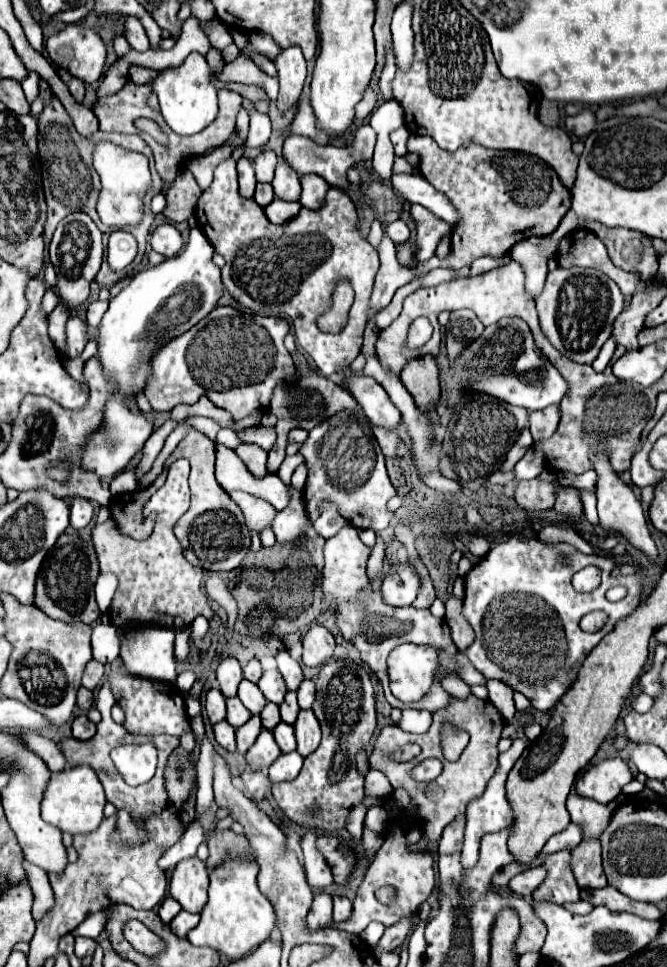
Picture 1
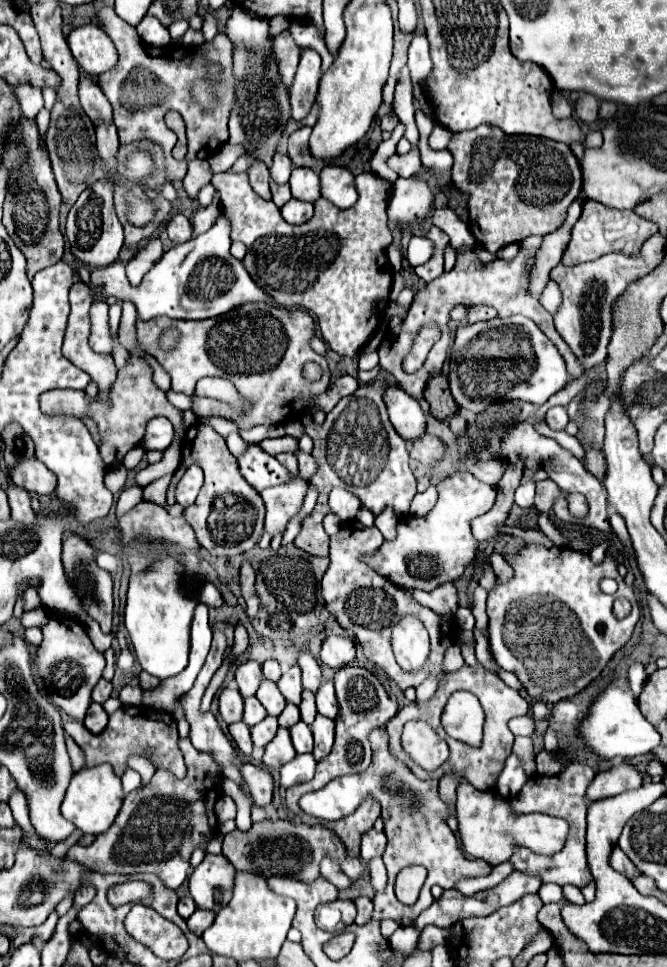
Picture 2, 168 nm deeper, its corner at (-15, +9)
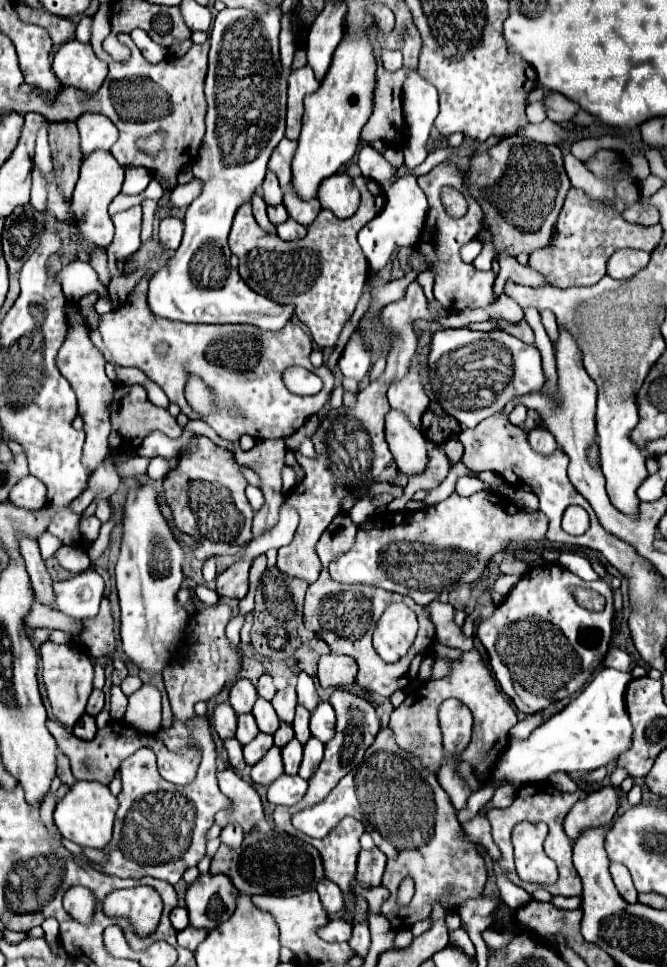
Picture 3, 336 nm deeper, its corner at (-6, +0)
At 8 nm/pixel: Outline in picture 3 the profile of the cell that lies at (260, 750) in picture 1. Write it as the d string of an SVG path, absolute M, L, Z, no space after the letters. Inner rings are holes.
M271 747L261 761L257 761L251 767L251 779L253 783L259 785L271 785L279 775L283 775L283 761L281 761L281 749L279 747Z

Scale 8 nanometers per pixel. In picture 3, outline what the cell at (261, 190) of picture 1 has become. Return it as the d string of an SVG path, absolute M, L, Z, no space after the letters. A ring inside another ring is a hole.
M269 205L269 207L267 207L267 213L269 213L269 221L271 221L273 225L279 225L279 223L287 221L287 217L289 217L285 205Z

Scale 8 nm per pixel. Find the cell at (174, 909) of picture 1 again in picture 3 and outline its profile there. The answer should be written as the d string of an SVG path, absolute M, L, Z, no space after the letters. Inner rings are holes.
M175 907L175 909L171 911L171 923L173 923L173 927L175 927L177 931L185 929L185 927L189 925L189 917L187 917L187 909L185 909L185 907Z

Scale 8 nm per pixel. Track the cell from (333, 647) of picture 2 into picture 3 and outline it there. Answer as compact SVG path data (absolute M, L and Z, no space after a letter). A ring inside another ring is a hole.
M323 655L319 659L319 683L321 687L333 687L333 689L343 689L355 681L357 665L355 659L347 655Z

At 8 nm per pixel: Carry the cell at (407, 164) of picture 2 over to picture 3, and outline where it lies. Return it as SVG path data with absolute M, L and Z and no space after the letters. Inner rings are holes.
M363 147L359 151L359 167L363 177L383 183L387 179L395 179L397 167L393 167L383 155L379 155L373 147Z

